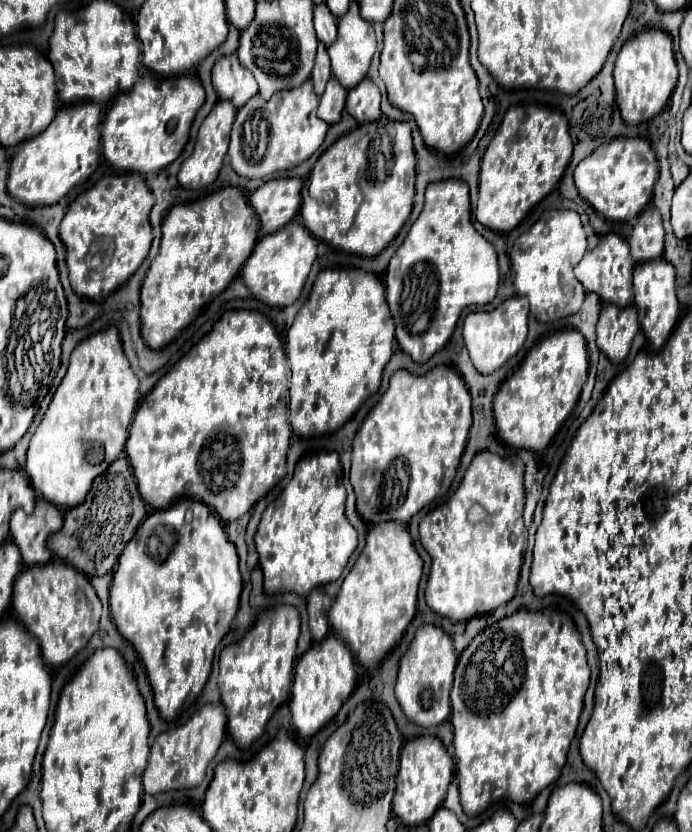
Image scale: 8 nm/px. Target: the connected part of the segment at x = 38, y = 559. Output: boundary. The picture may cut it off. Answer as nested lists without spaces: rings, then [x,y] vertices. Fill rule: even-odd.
[[[38,499],[32,515],[16,509],[10,519],[10,535],[22,551],[24,565],[46,565],[52,553],[46,549],[46,539],[62,529],[62,511],[52,503]]]

